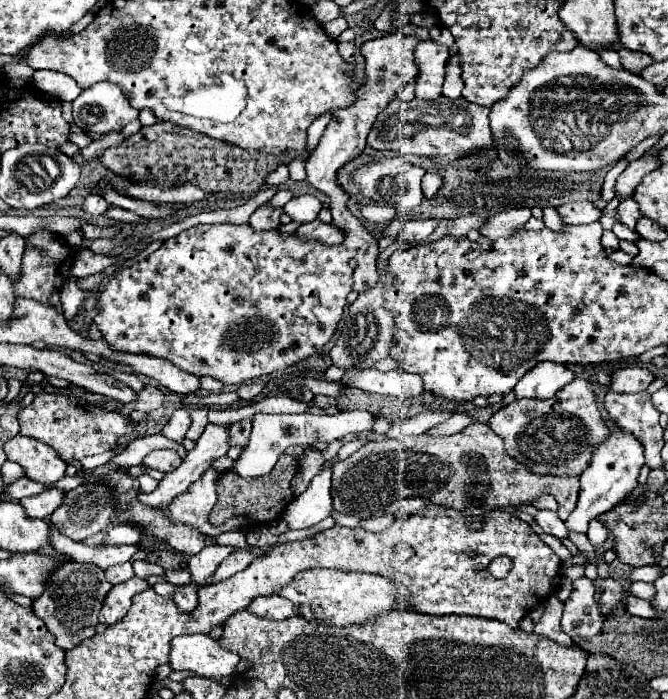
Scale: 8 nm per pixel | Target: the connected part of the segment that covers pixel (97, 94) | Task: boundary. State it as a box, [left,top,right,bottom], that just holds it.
[72,82,138,134]

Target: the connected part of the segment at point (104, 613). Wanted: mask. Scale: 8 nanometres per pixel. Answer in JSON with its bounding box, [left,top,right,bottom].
[100,578,150,624]

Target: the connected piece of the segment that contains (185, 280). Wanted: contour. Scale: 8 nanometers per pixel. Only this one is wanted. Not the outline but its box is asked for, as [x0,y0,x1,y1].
[94,224,354,384]

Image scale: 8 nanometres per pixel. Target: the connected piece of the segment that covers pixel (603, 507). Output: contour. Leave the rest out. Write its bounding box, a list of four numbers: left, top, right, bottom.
[564,428,644,534]

